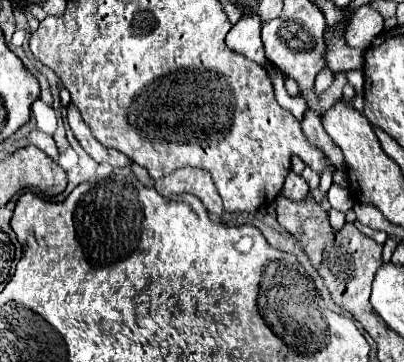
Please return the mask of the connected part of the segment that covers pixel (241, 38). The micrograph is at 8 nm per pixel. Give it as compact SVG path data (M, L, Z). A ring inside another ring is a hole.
M242 16L228 32L226 46L234 52L246 56L248 60L258 62L260 66L266 66L266 56L260 40L260 28L262 22L258 16Z

